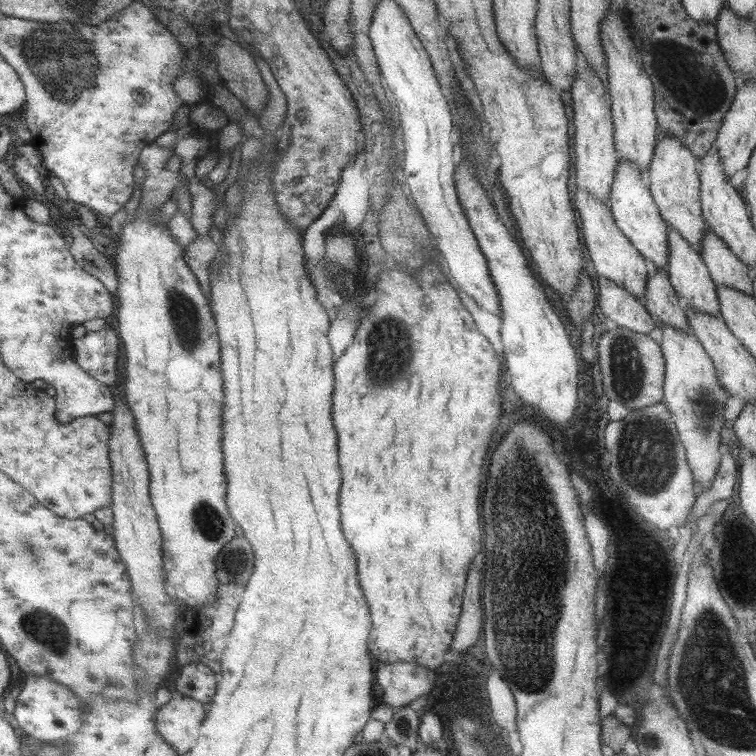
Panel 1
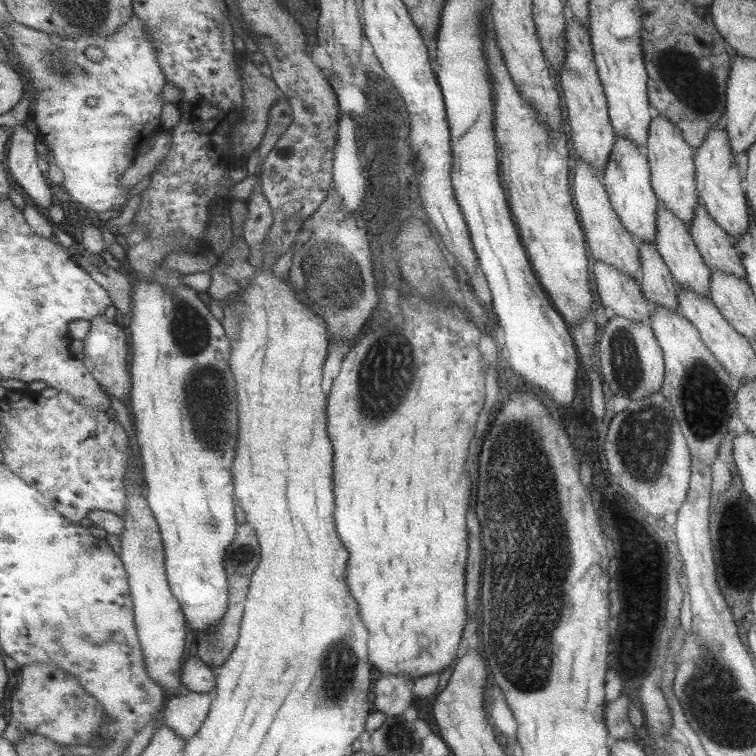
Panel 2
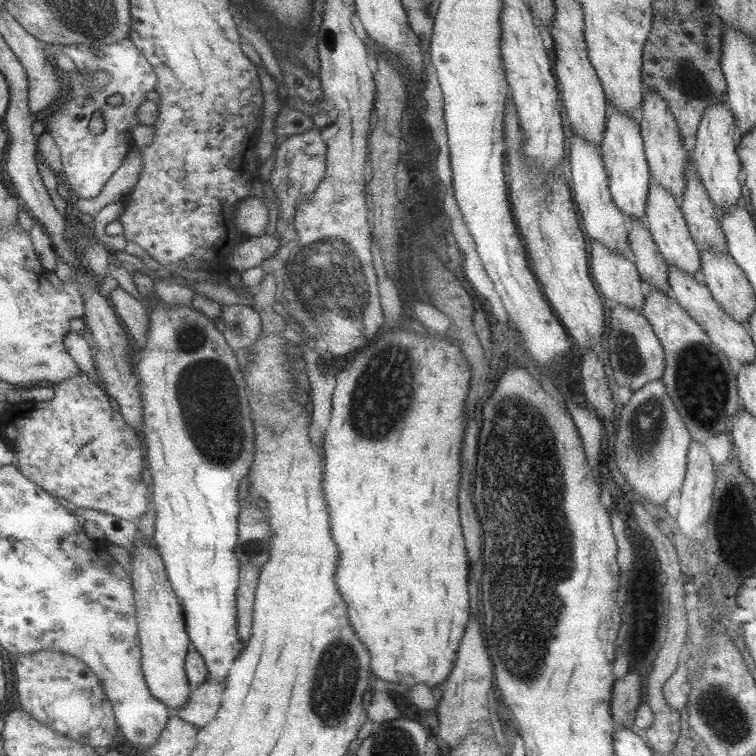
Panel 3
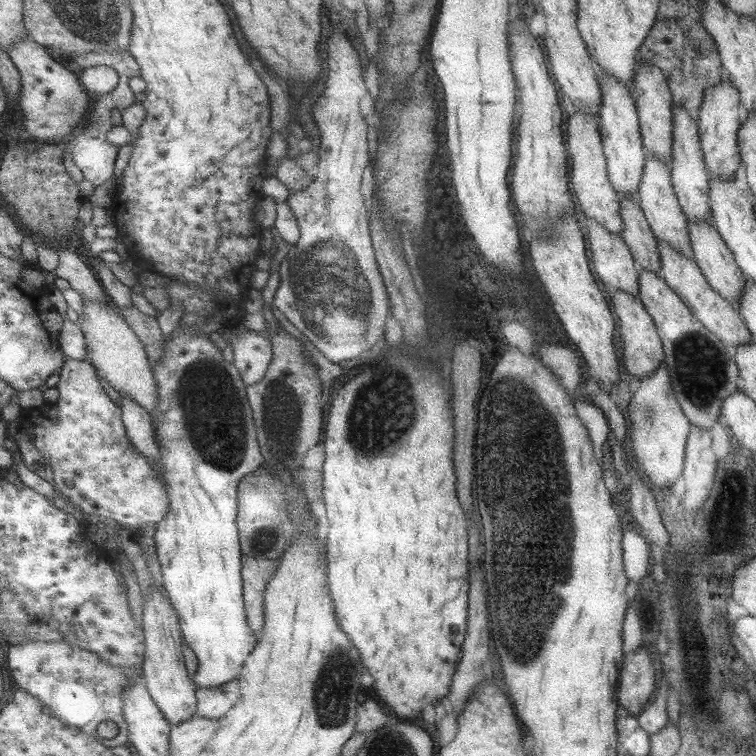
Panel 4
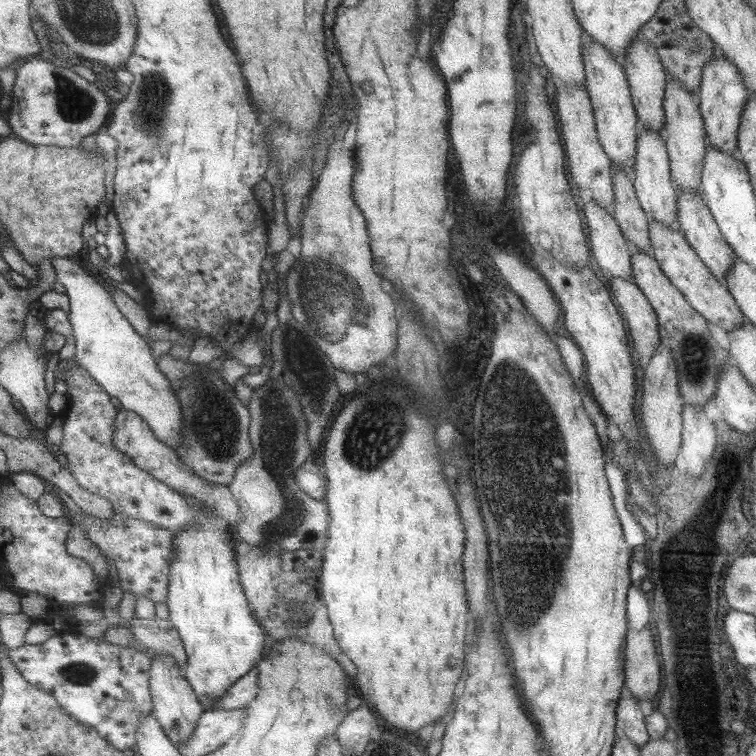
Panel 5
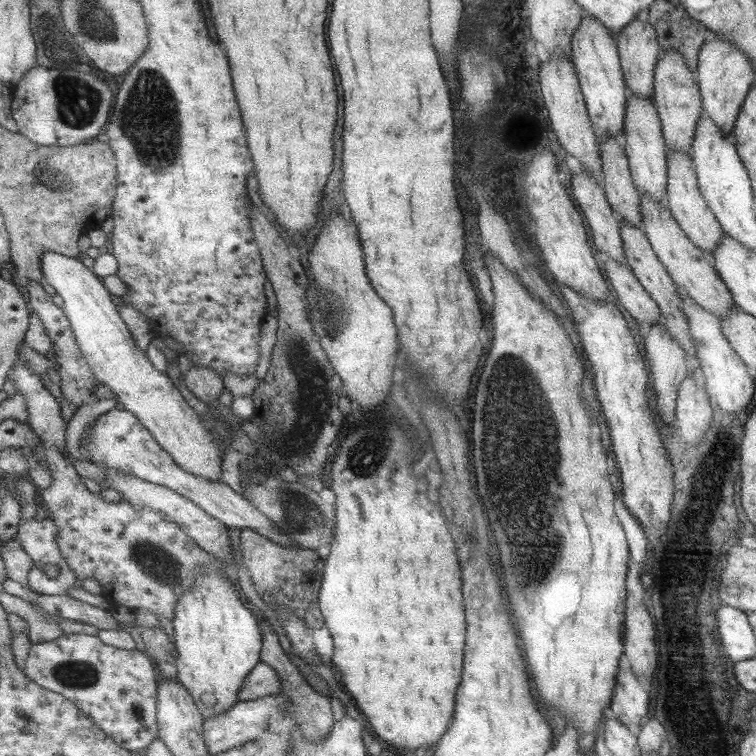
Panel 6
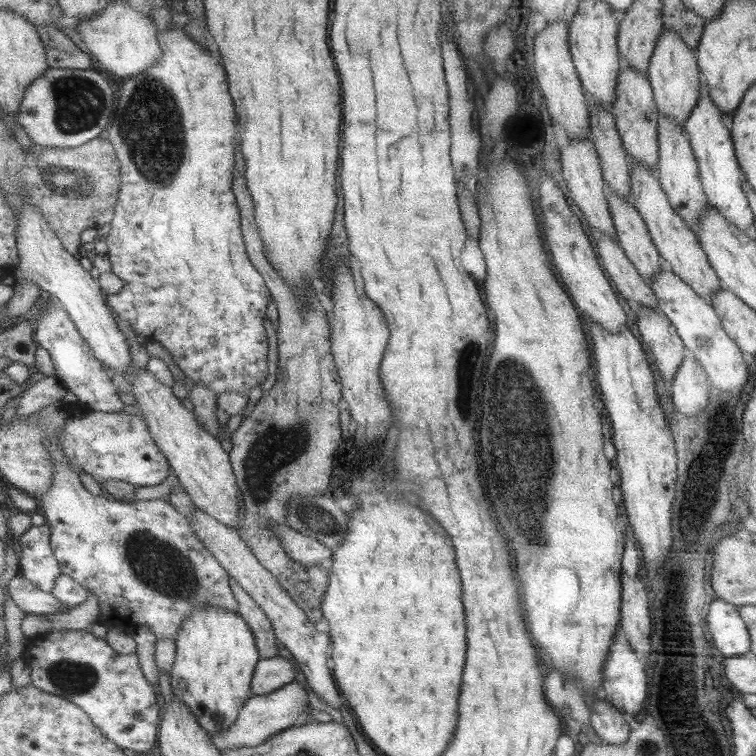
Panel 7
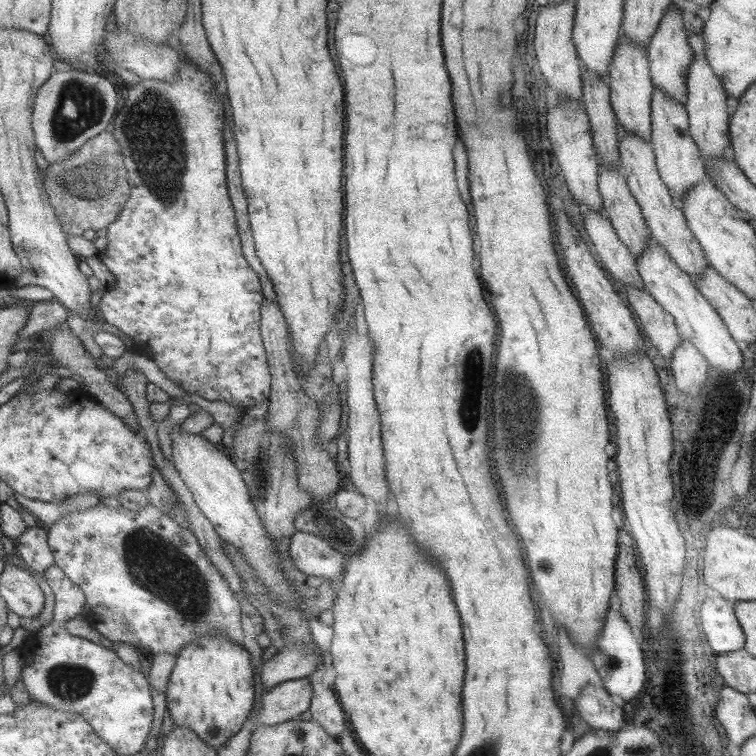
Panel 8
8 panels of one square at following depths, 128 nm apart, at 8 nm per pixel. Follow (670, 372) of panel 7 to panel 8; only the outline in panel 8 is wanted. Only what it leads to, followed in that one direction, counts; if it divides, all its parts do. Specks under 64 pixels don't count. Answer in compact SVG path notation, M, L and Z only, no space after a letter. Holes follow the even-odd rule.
M624 284L622 291L627 295L634 315L638 316L642 324L642 332L646 334L654 346L654 350L667 360L672 358L674 350L682 342L674 317L654 301L646 291L639 290L636 286Z

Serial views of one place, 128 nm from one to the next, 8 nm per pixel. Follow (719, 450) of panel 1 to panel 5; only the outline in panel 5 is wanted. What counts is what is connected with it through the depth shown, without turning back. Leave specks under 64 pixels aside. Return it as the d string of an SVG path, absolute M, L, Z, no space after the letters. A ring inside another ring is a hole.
M636 249L638 252L632 256L633 281L657 314L661 342L668 346L676 362L678 386L685 404L702 408L708 400L714 399L714 392L721 378L720 368L724 368L724 364L728 362L734 363L733 356L714 339L708 321L686 302L684 296L662 272L658 262L643 254L642 250Z

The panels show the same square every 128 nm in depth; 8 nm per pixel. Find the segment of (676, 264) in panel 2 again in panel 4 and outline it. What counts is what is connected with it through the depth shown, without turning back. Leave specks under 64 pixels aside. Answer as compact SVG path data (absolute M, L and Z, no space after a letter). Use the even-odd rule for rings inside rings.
M654 154L648 156L642 170L637 199L642 207L645 219L658 242L667 243L671 248L678 250L685 258L693 259L692 244L689 238L689 224L671 182L671 170L668 164L658 160Z

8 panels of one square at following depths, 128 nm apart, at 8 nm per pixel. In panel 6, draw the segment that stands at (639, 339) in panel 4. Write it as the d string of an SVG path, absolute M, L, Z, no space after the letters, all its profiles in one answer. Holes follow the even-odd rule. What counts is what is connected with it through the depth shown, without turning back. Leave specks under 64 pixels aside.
M604 257L606 278L616 292L618 301L623 304L628 314L637 321L640 330L657 324L662 316L660 306L644 290L628 264L618 263Z

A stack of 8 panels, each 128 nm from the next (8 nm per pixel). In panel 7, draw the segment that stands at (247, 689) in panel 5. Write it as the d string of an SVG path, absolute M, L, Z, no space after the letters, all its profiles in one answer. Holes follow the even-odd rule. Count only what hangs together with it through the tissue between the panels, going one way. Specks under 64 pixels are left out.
M283 656L263 658L258 665L252 690L256 695L272 694L298 678L295 663Z

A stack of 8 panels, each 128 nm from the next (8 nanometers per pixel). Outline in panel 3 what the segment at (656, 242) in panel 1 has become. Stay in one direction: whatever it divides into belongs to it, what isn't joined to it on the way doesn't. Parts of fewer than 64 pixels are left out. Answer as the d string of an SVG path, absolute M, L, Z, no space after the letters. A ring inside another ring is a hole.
M616 106L607 108L608 120L604 130L604 140L599 149L608 172L608 186L616 206L630 218L643 220L648 198L648 186L652 180L652 173L645 155L643 136L638 119L620 112Z

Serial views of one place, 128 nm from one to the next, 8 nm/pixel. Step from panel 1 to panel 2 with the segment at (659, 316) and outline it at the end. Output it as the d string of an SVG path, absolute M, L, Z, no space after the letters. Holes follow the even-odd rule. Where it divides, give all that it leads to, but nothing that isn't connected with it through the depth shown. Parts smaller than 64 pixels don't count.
M638 242L641 270L640 286L643 296L652 305L677 310L679 298L676 296L674 278L659 252L649 243Z

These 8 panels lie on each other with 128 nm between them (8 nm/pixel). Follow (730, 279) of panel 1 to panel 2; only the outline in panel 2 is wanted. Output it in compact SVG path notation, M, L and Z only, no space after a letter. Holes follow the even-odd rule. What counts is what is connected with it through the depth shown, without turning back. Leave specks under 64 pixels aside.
M700 199L689 224L691 238L711 271L720 270L747 280L746 269L740 253L736 251L734 240L712 220Z

